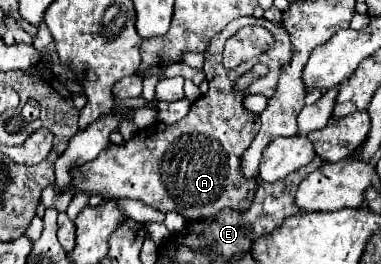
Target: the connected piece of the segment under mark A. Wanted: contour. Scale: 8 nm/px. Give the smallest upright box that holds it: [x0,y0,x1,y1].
[71,18,293,220]

